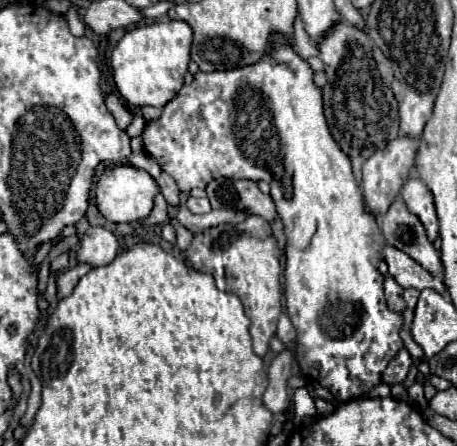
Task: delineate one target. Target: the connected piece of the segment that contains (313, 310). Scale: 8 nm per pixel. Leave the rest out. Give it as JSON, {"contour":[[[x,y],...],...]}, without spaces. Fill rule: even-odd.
{"contour":[[[275,35],[273,51],[267,57],[263,57],[257,65],[249,65],[249,67],[233,69],[233,71],[213,71],[213,73],[199,71],[199,73],[195,73],[193,83],[183,85],[181,93],[177,93],[163,107],[161,117],[153,119],[153,121],[147,121],[145,131],[143,131],[143,145],[145,145],[145,151],[149,151],[149,155],[159,163],[161,171],[169,173],[183,193],[189,193],[195,187],[203,189],[207,183],[211,183],[211,179],[219,179],[219,175],[227,177],[227,179],[271,181],[271,197],[275,201],[277,215],[283,221],[283,229],[285,229],[285,237],[287,237],[287,247],[285,247],[285,299],[287,299],[289,319],[291,319],[293,327],[297,329],[295,359],[301,367],[301,373],[305,373],[305,377],[315,377],[317,383],[321,387],[325,387],[337,401],[349,401],[349,399],[365,397],[379,383],[383,383],[383,371],[387,369],[391,359],[397,355],[397,351],[403,347],[403,339],[399,335],[401,327],[403,327],[403,315],[397,313],[397,311],[391,311],[387,307],[387,301],[385,301],[385,295],[383,295],[383,275],[377,271],[379,251],[385,245],[383,233],[379,231],[379,227],[375,223],[375,215],[371,215],[365,209],[363,193],[361,193],[361,189],[359,189],[359,185],[357,185],[357,181],[351,173],[349,157],[339,149],[339,145],[335,143],[335,139],[331,137],[331,133],[327,129],[327,121],[325,121],[325,115],[323,115],[321,89],[317,89],[315,83],[313,83],[313,71],[307,65],[307,61],[303,61],[293,51],[293,47],[283,45],[283,41]]]}

